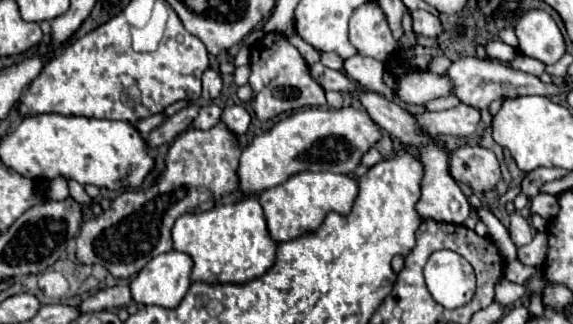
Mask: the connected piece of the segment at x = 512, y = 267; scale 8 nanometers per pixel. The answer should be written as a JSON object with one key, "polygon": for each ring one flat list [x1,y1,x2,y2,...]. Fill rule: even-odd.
{"polygon":[[508,261,506,269,504,269,504,277,512,283,524,283,528,277,532,277,532,269,526,269,518,261]]}

